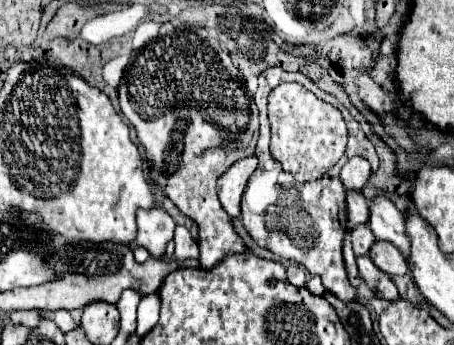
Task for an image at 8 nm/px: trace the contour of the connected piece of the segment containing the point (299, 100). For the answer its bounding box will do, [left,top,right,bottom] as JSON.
[268,82,346,182]

